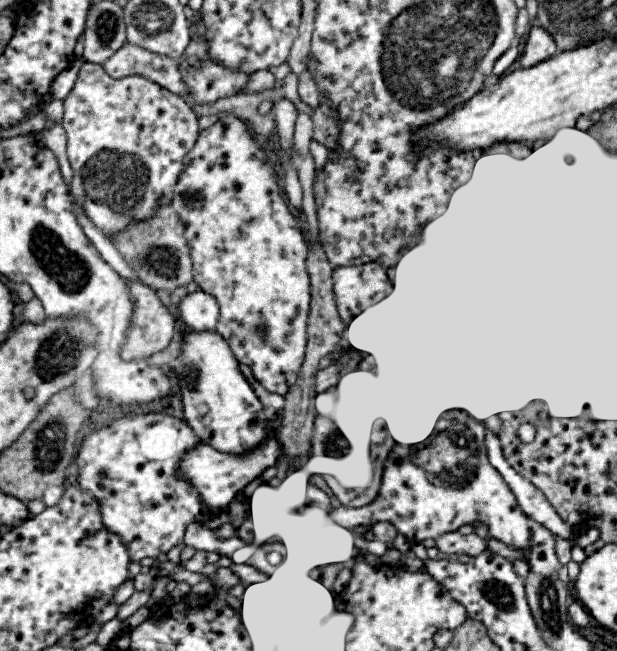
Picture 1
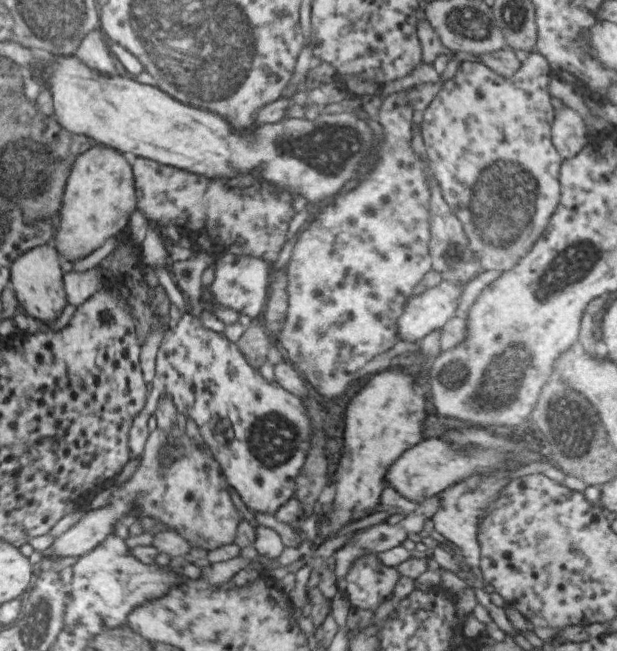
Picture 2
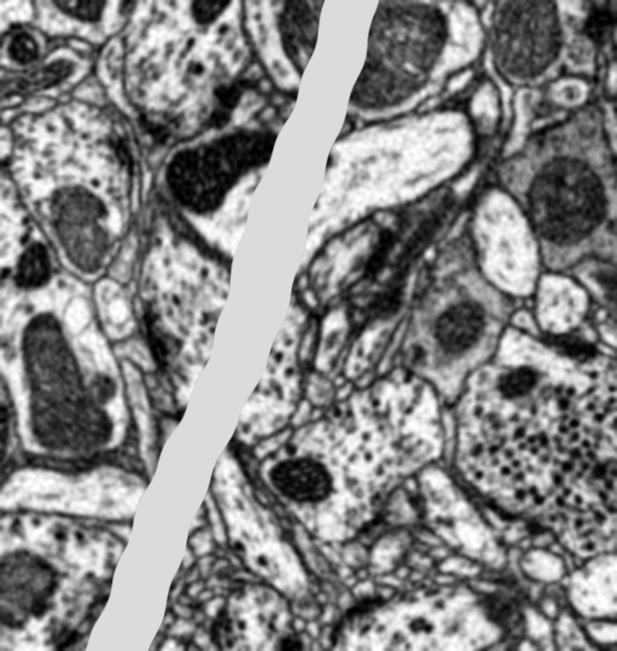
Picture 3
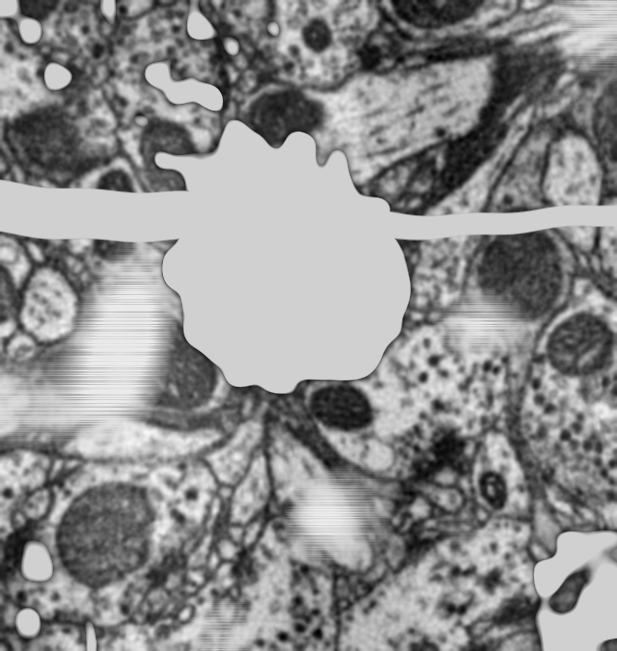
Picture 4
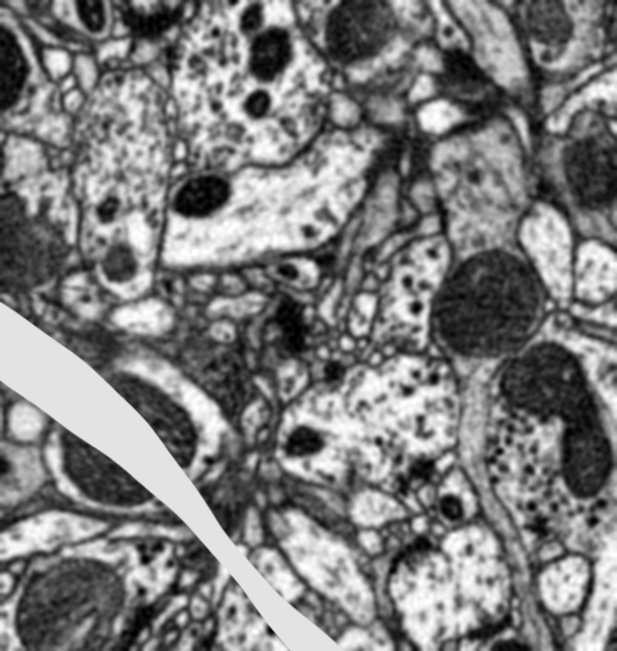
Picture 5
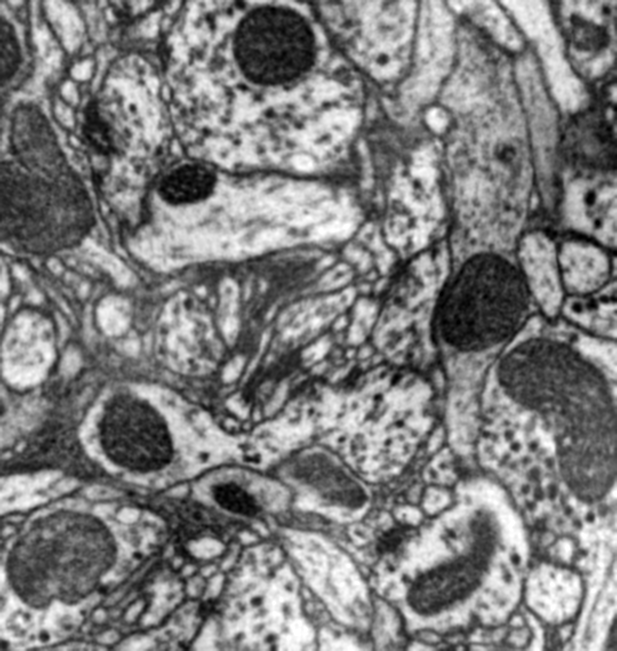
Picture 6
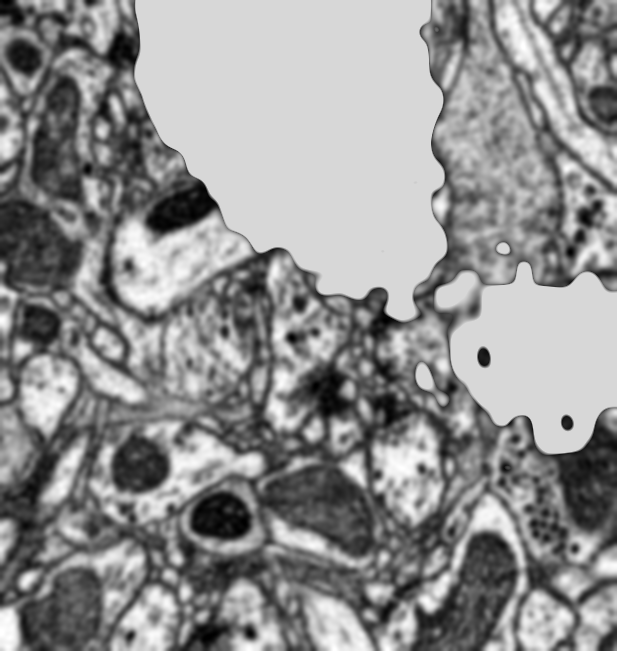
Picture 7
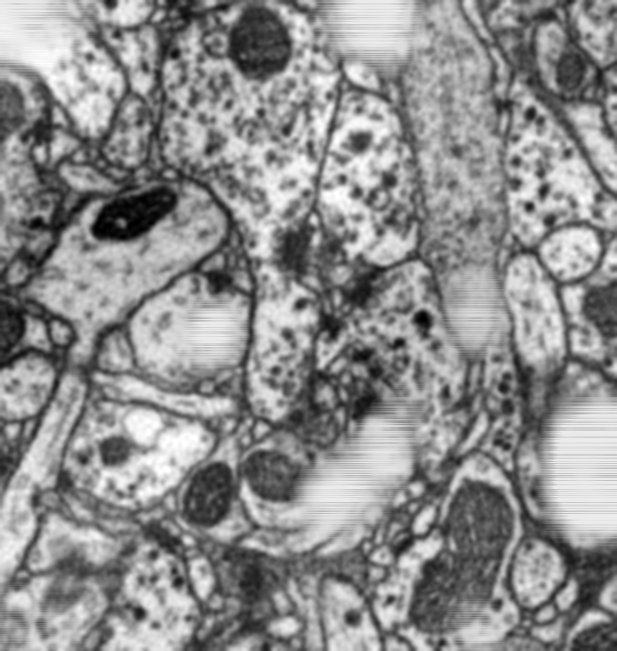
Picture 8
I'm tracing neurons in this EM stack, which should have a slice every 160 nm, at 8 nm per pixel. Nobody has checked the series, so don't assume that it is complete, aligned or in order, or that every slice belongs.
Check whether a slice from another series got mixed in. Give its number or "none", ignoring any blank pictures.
none

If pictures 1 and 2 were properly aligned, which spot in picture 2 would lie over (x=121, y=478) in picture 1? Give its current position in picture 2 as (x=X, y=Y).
(x=495, y=473)

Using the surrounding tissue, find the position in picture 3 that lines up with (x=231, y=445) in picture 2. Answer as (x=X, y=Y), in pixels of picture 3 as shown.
(x=357, y=489)

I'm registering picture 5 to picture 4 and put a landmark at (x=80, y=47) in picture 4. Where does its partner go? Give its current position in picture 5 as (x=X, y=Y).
(x=35, y=135)

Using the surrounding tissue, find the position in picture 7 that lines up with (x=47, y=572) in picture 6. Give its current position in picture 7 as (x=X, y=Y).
(x=51, y=630)

